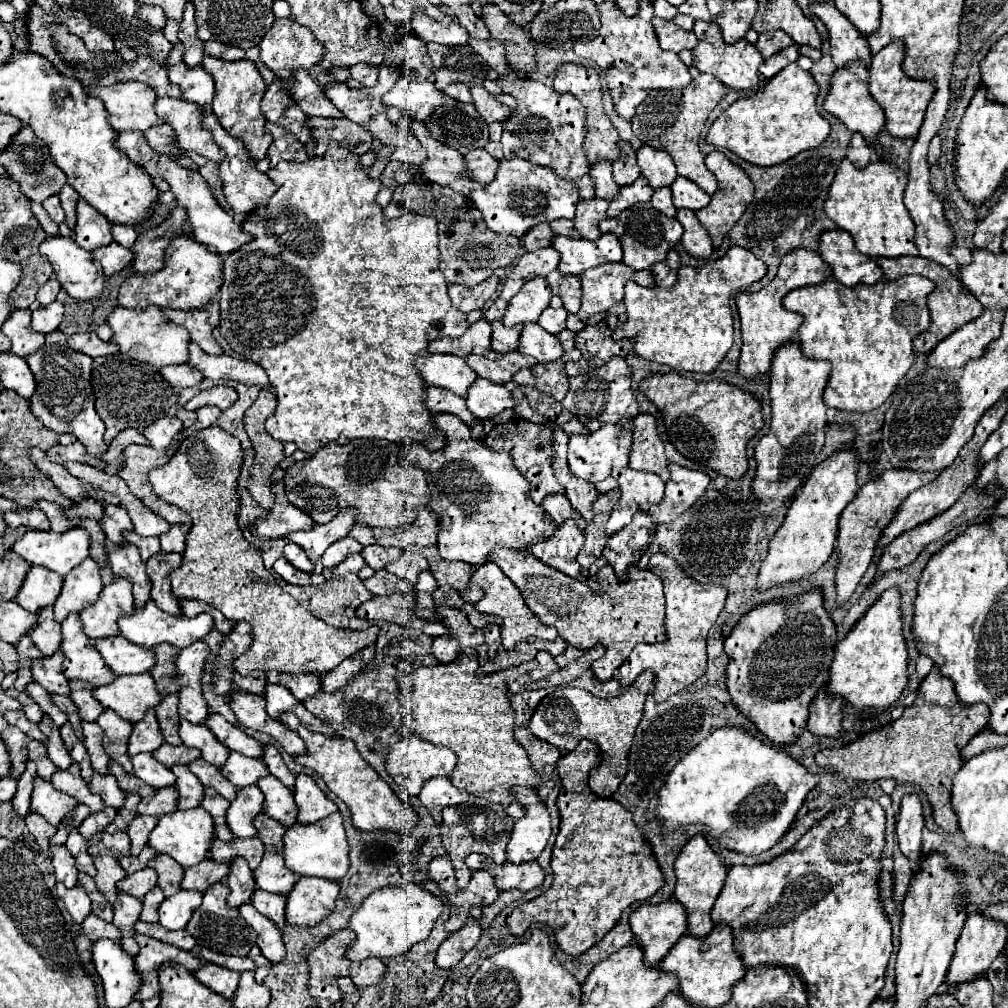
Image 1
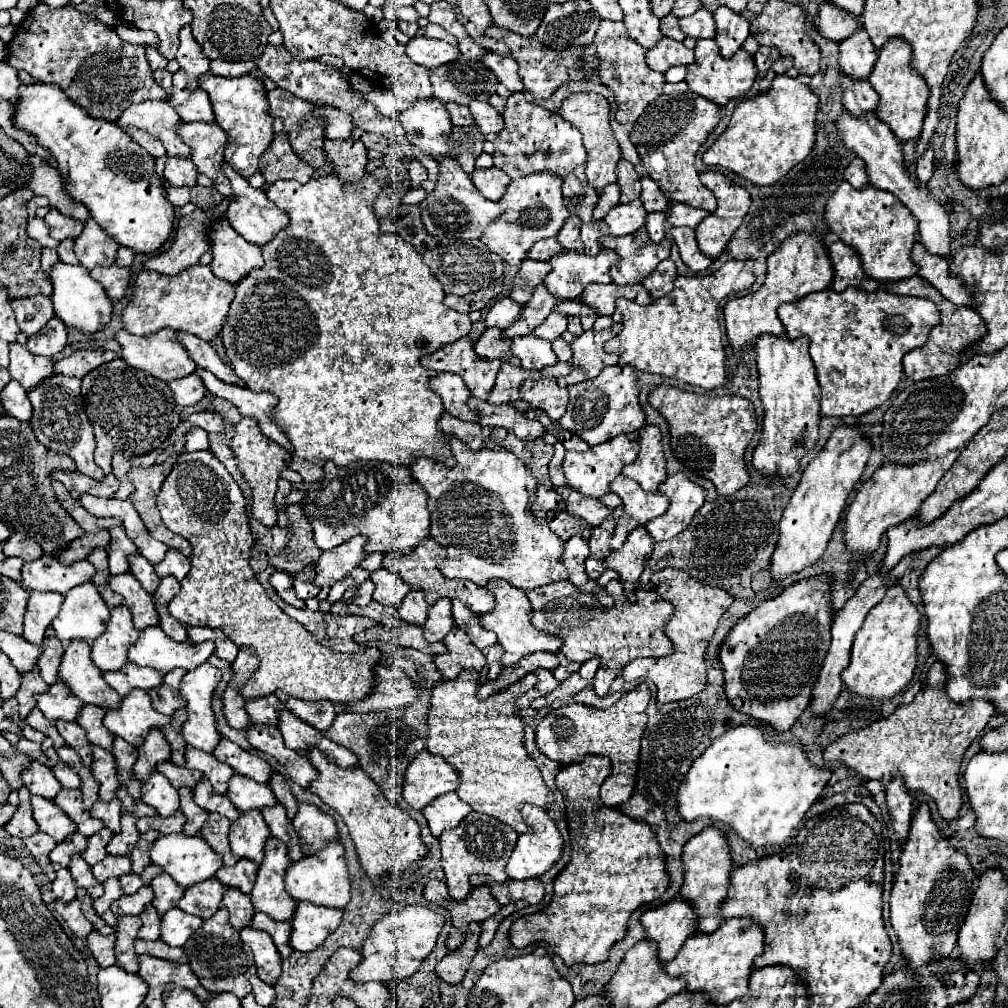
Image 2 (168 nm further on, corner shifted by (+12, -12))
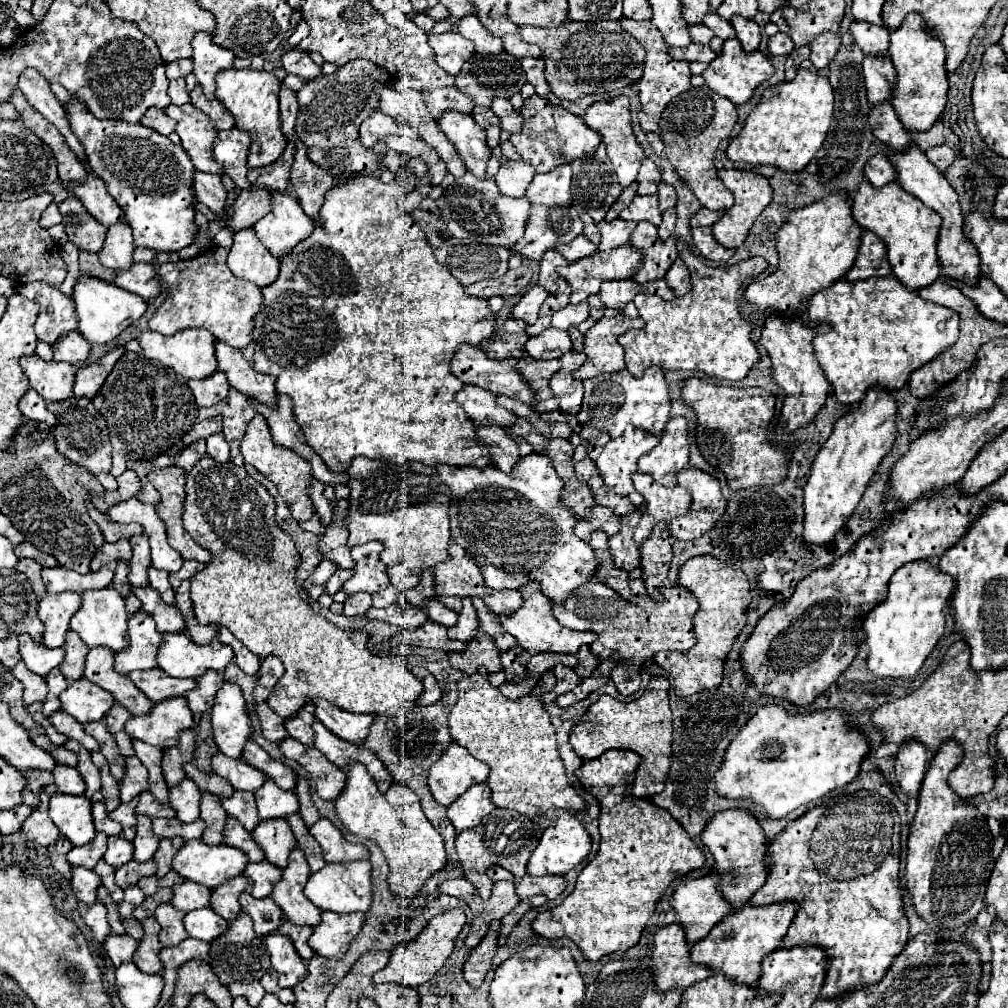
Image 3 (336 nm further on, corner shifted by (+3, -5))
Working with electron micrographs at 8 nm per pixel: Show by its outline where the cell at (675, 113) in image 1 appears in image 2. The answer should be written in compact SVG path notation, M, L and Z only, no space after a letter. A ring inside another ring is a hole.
M692 91L662 95L656 103L648 105L648 109L644 109L644 113L634 123L630 139L638 149L644 165L650 165L650 157L654 153L662 153L668 163L666 167L668 171L648 171L648 173L660 185L662 193L670 201L684 203L696 209L706 209L710 213L716 209L716 197L700 183L694 161L696 153L706 143L706 139L710 137L710 133L718 123L720 123L720 107Z

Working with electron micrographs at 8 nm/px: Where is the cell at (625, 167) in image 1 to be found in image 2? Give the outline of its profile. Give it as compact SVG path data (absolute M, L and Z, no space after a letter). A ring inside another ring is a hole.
M626 159L618 161L618 185L622 189L622 197L620 203L632 203L640 197L640 175L636 173L634 165L628 163Z

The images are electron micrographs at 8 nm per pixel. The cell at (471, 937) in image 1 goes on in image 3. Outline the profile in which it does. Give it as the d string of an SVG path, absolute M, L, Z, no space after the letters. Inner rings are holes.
M491 930L491 932L487 932L483 936L483 940L479 942L479 946L475 946L469 952L469 958L465 960L465 966L463 966L463 974L465 974L465 980L473 988L481 986L487 970L491 968L495 950L497 950L497 932Z

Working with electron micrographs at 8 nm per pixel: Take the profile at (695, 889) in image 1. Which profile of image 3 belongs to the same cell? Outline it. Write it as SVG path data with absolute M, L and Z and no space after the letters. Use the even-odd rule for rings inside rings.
M725 810L725 812L715 814L707 822L701 834L701 840L715 858L713 872L719 876L717 890L731 904L733 910L741 910L747 904L747 900L763 886L767 878L767 872L765 872L767 838L763 836L763 830L759 828L755 816L751 816L749 812Z

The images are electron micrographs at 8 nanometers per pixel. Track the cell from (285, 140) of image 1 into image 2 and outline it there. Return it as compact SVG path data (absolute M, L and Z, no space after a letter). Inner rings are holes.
M274 119L274 139L266 153L260 157L259 171L268 184L275 183L278 179L296 179L296 181L310 181L314 177L314 167L302 161L290 147L286 139L286 131L282 121Z

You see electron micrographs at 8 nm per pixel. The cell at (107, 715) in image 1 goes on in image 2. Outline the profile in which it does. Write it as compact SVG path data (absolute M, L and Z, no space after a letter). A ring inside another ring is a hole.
M116 737L114 739L114 749L112 749L114 757L116 757L116 763L118 763L118 773L120 773L120 779L124 783L124 787L128 789L128 793L134 797L134 799L140 799L140 781L134 777L132 773L132 767L138 759L138 753L136 753L136 747L128 745L124 739Z

